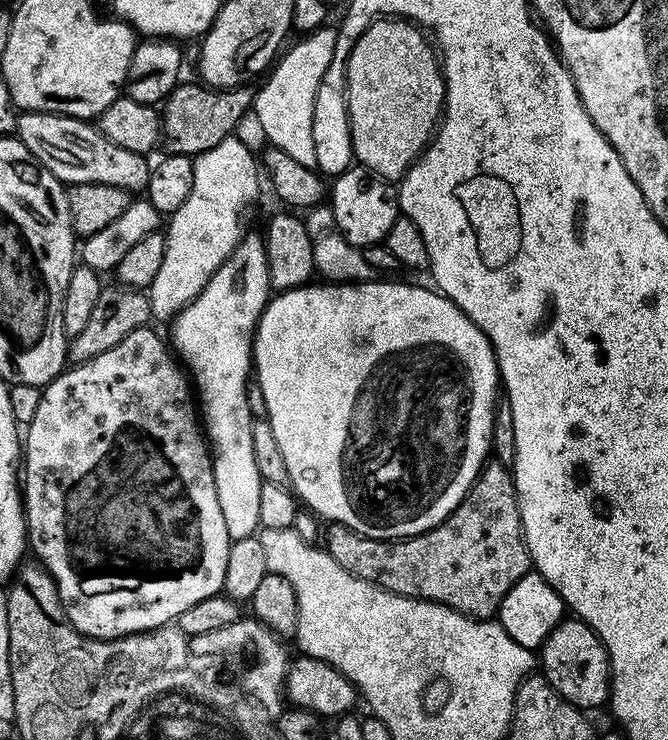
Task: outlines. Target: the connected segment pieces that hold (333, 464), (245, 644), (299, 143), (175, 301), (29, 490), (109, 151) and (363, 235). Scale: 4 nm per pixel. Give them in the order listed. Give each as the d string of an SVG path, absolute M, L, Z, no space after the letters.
M379 282L318 283L273 295L260 315L252 342L254 380L262 386L268 411L267 421L272 425L278 450L282 450L282 458L286 458L288 484L303 503L305 500L309 504L305 505L317 517L333 524L344 524L363 536L375 540L399 540L414 536L417 532L425 532L441 524L460 505L476 481L480 469L489 459L492 414L498 403L496 388L498 392L501 383L492 344L455 302L431 287L428 289L419 288L416 284Z
M241 618L229 626L222 626L221 629L210 630L209 633L189 639L189 649L193 657L222 658L224 654L228 656L238 654L245 648L252 655L252 669L248 672L246 691L252 697L254 704L263 705L269 714L279 713L282 708L282 689L290 663L290 655L288 656L287 650L284 649L284 644L285 641L281 637L255 618Z
M332 26L307 33L288 53L285 51L275 61L274 67L267 73L268 81L255 89L254 113L258 121L262 122L267 143L282 150L282 154L290 154L294 162L307 168L317 167L314 106L317 96L321 95L326 70L334 58L336 33L337 29Z
M235 134L223 138L222 142L211 147L210 150L197 155L192 165L194 166L194 187L190 189L186 202L182 202L182 206L178 206L178 210L167 217L164 232L166 254L162 257L162 267L158 269L158 275L146 290L150 310L157 321L160 319L168 322L175 318L189 302L198 298L198 294L204 289L206 282L210 282L218 266L222 266L222 262L230 258L238 242L246 235L244 211L247 210L248 203L256 196L257 157Z
M152 326L134 330L134 334L126 334L126 338L118 342L118 346L110 346L110 350L105 350L94 358L65 367L59 376L43 385L34 422L26 425L22 436L22 495L30 552L37 556L33 557L52 575L68 623L73 624L89 641L113 641L122 636L171 625L182 614L182 610L190 610L190 606L202 602L202 598L217 595L224 586L230 543L226 518L222 514L222 506L218 506L212 458L198 419L198 404L185 369L178 360L176 365L175 359L177 357L170 351L165 337L163 340Z
M21 111L16 117L16 127L14 129L15 139L20 140L30 150L30 154L38 163L50 170L65 185L74 184L105 184L106 186L118 186L127 188L133 194L140 194L147 189L148 173L150 164L147 159L130 150L122 150L122 146L114 146L110 138L106 138L100 133L99 127L92 128L87 119L74 116L60 116L56 112L25 112Z
M349 166L330 184L330 206L334 210L335 231L361 250L381 243L398 215L398 192L389 181L361 166Z

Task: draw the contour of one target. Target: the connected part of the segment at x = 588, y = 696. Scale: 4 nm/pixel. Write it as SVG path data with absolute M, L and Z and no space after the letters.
M561 620L560 625L544 639L538 649L538 668L561 698L575 708L589 710L600 708L603 704L605 707L609 703L612 667L608 661L608 649L585 620Z

